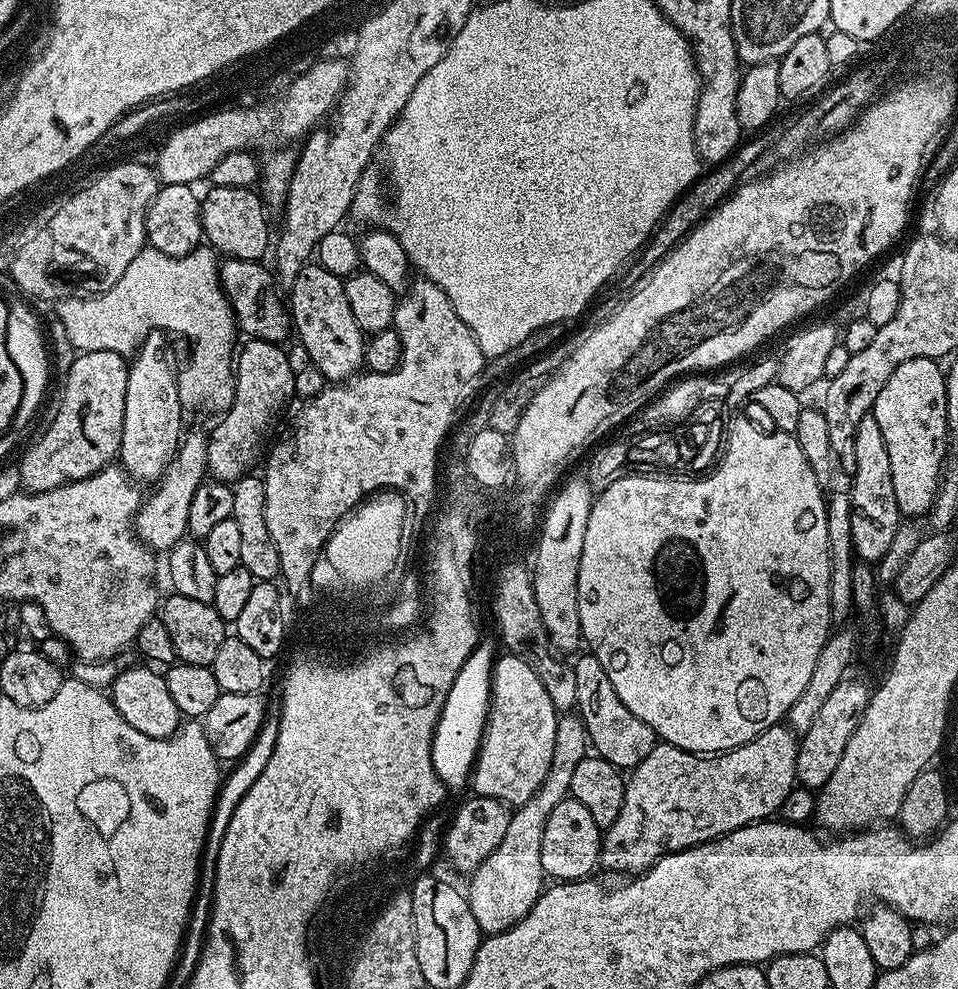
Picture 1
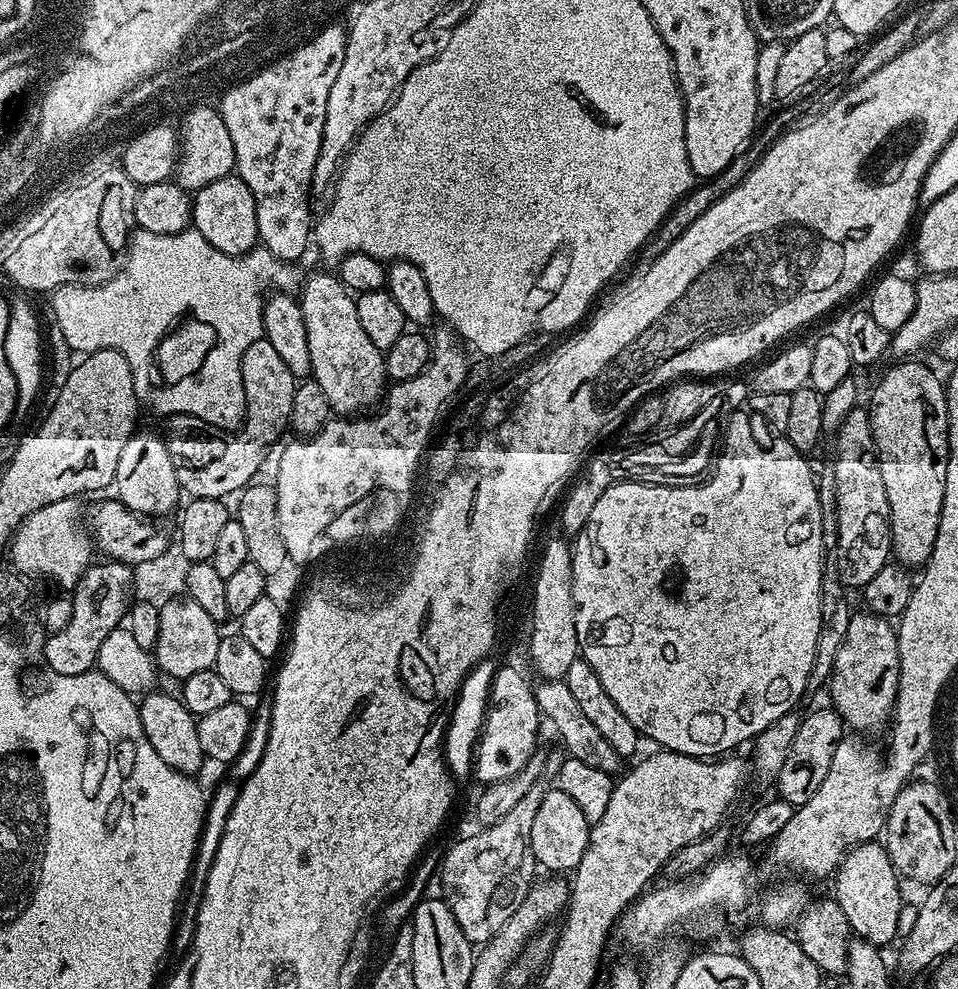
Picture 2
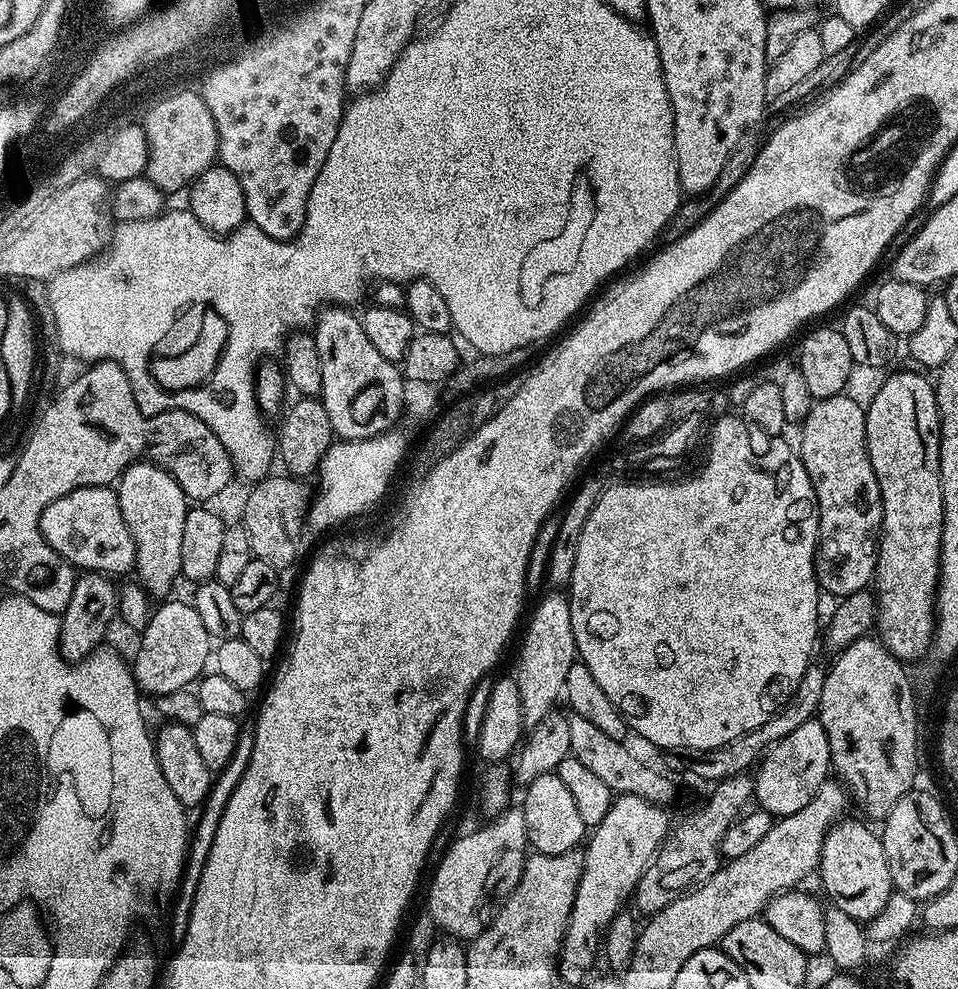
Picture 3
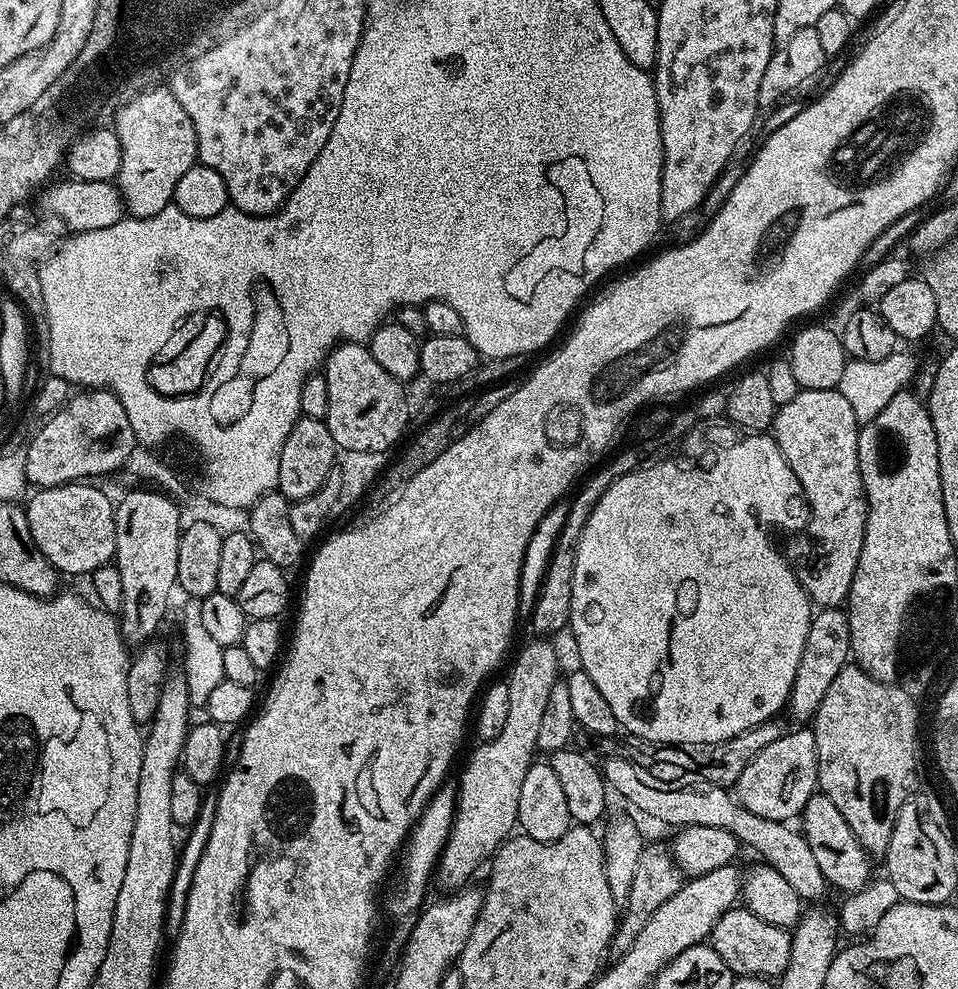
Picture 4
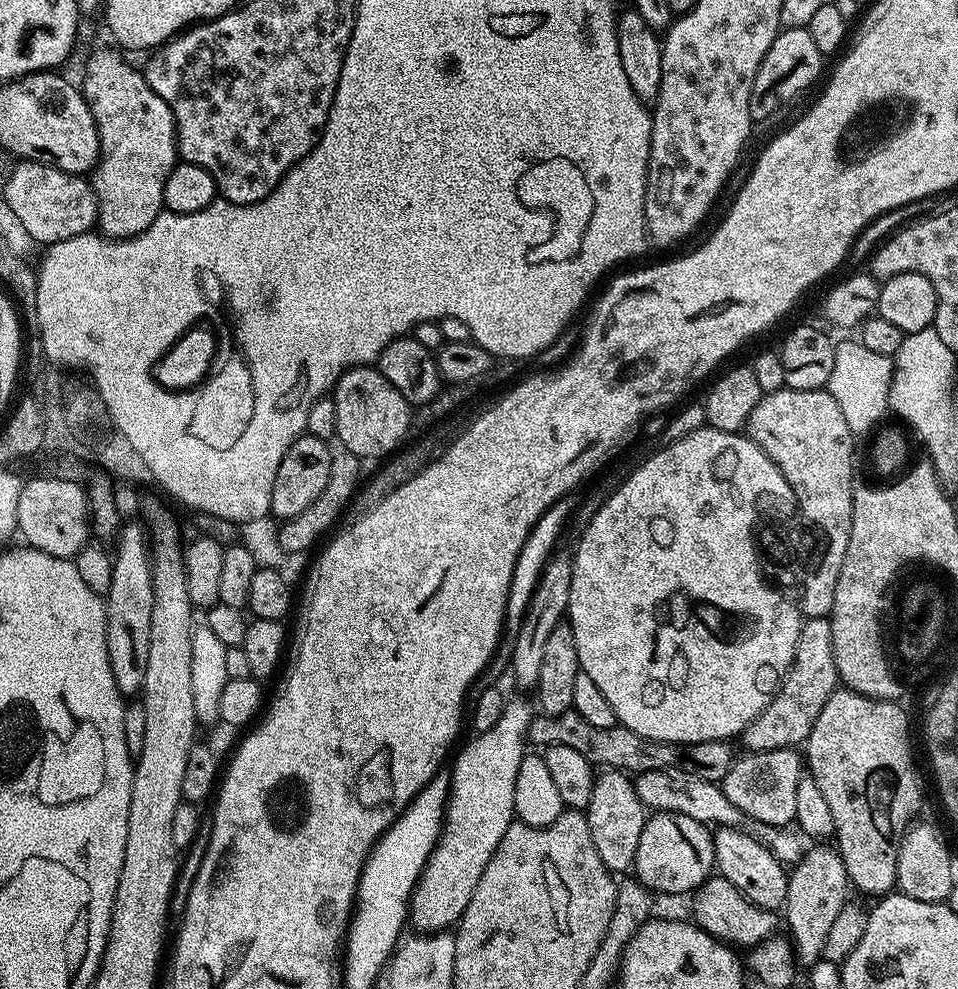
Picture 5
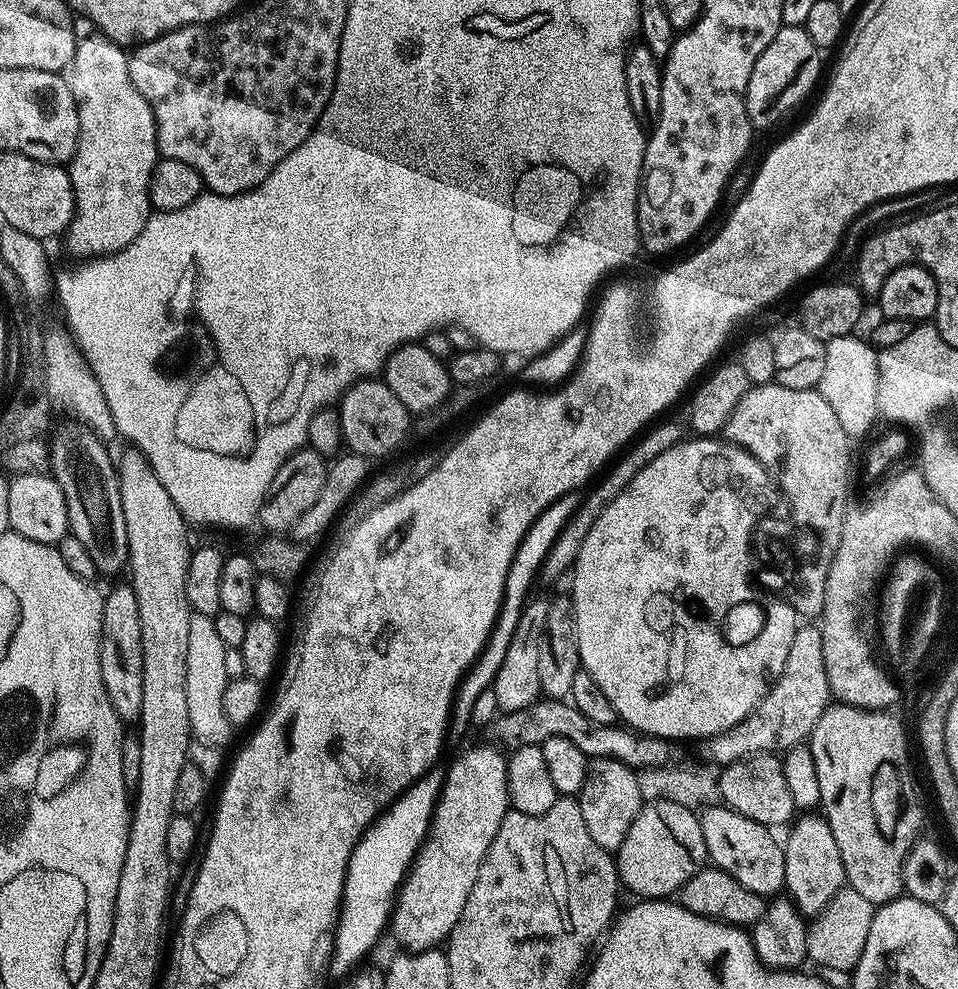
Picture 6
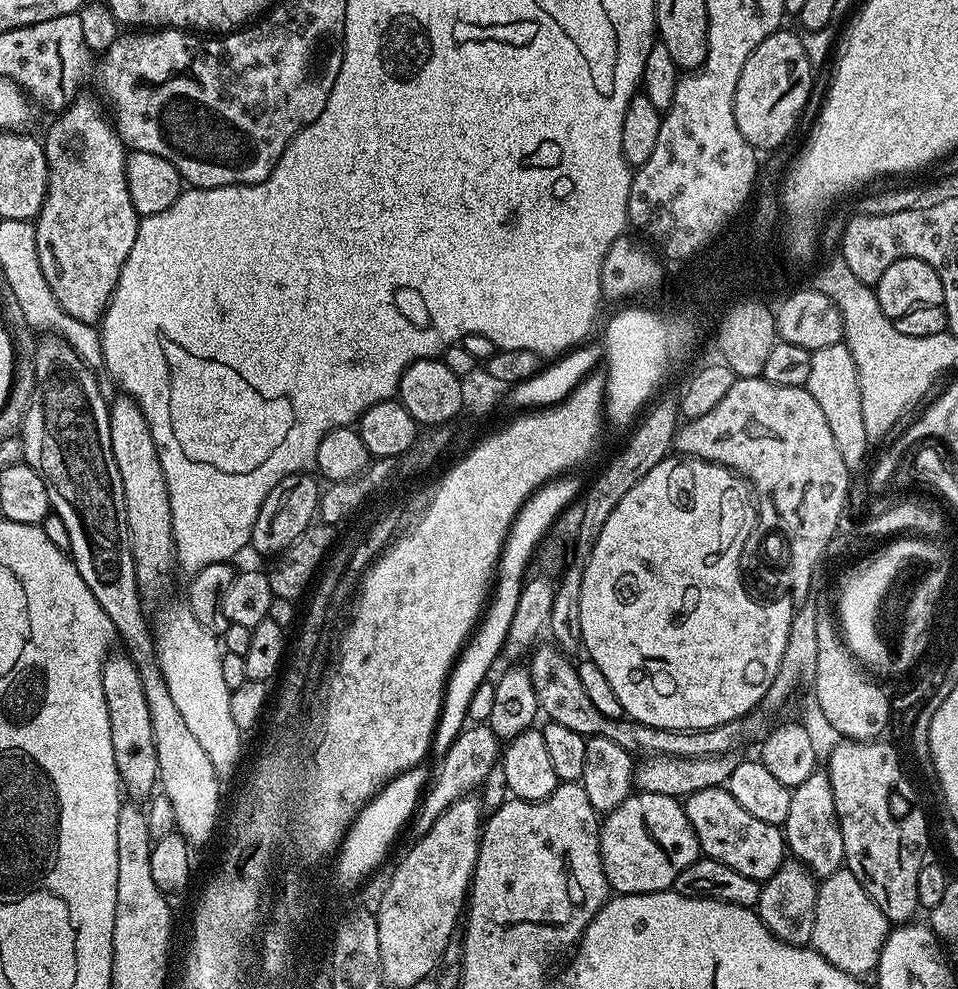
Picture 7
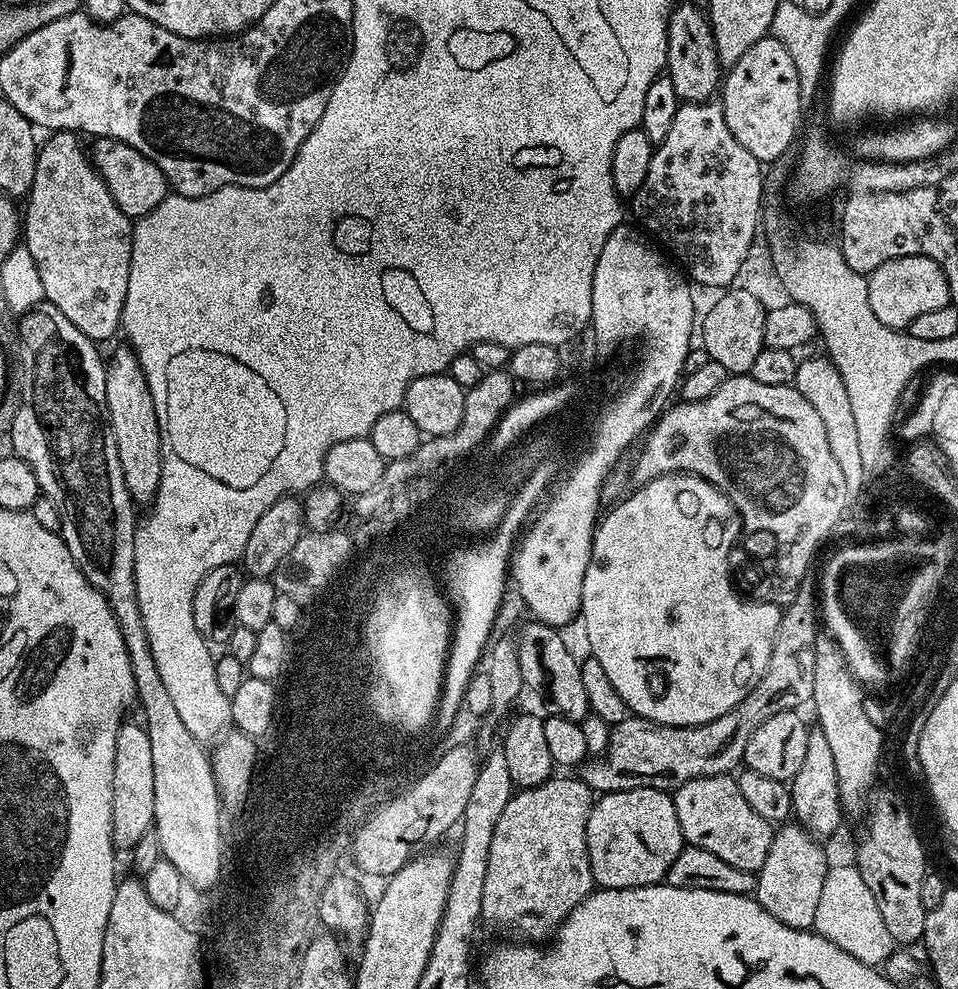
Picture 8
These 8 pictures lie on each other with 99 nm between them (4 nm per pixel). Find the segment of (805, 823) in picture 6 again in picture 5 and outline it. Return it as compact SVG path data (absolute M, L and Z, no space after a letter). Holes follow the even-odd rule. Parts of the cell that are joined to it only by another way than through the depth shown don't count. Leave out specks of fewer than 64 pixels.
M824 842L817 843L816 848L809 847L797 864L791 865L788 872L788 889L782 909L782 916L788 919L787 935L792 947L796 949L799 965L810 968L824 955L826 938L830 938L830 928L839 912L849 903L850 881L846 866L839 851Z

